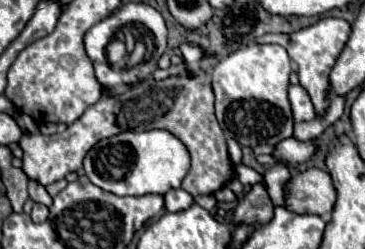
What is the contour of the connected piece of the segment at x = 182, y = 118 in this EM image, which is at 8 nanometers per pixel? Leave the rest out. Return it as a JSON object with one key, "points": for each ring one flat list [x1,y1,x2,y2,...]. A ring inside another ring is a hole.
{"points":[[193,70,191,74,169,76,163,80,153,80,151,76,143,82,127,86,125,92,105,90,105,94,89,106,81,118,65,128,61,134,43,136,43,134,25,134,19,142,23,148,23,172,41,182,43,186,65,178,67,172,77,172,85,154,103,138,115,136,119,132,133,130,167,130,177,136,191,154,191,168,183,178,181,188,193,196,213,194,223,188,235,176,233,162,227,154,227,142,223,130,215,118,213,108,213,90,205,70]]}

